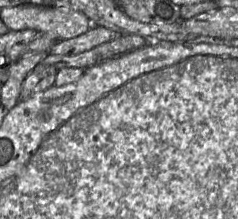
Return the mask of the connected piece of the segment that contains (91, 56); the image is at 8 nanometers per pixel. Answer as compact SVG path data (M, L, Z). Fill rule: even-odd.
M118 35L82 53L74 55L47 53L40 63L54 65L58 70L64 67L88 68L106 59L137 49L147 42L148 40L138 35Z

